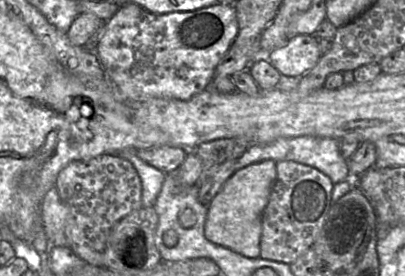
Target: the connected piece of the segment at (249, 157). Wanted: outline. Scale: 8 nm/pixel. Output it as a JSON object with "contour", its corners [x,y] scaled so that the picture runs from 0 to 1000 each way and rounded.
{"contour":[[[736,493],[721,500],[689,500],[657,522],[622,522],[602,558],[583,580],[578,623],[652,580],[728,583],[790,616],[830,667],[842,656],[867,652],[859,580],[840,554],[840,507],[805,496]]]}

